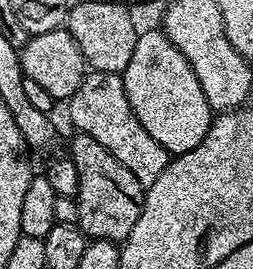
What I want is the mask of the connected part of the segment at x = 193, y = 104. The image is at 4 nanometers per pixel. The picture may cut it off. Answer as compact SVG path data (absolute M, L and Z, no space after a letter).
M141 31L136 37L134 54L130 54L130 62L122 74L124 77L124 89L126 98L142 126L146 126L146 134L158 142L172 156L181 156L198 146L202 138L206 138L208 128L214 119L212 108L206 102L206 94L202 94L202 86L186 58L182 58L182 50L170 42L163 31Z

